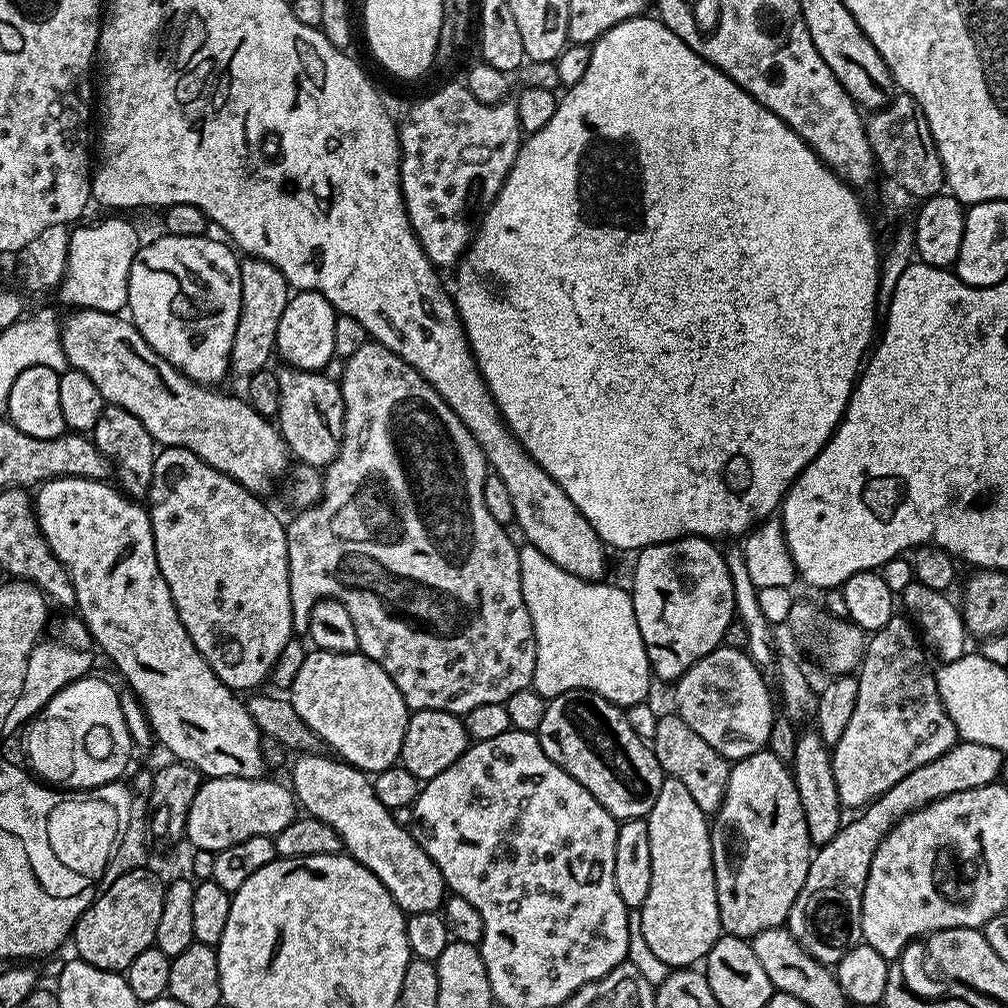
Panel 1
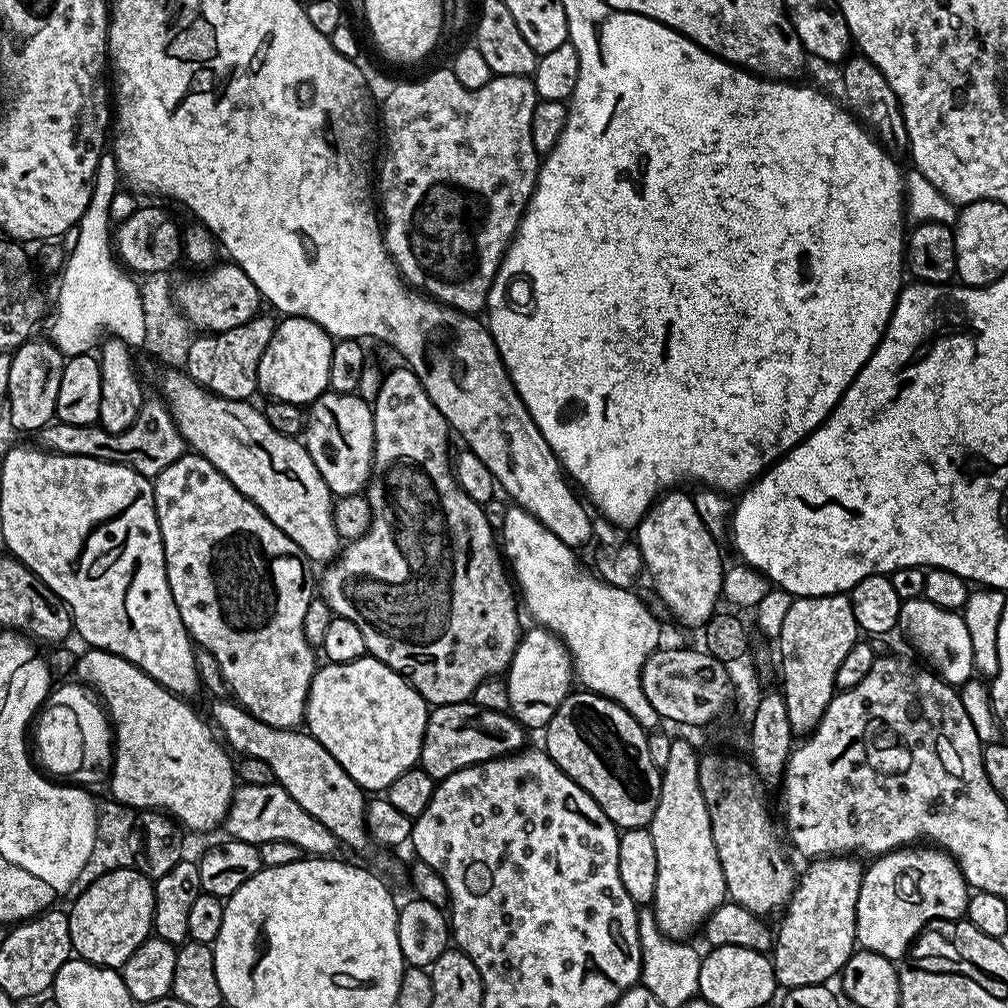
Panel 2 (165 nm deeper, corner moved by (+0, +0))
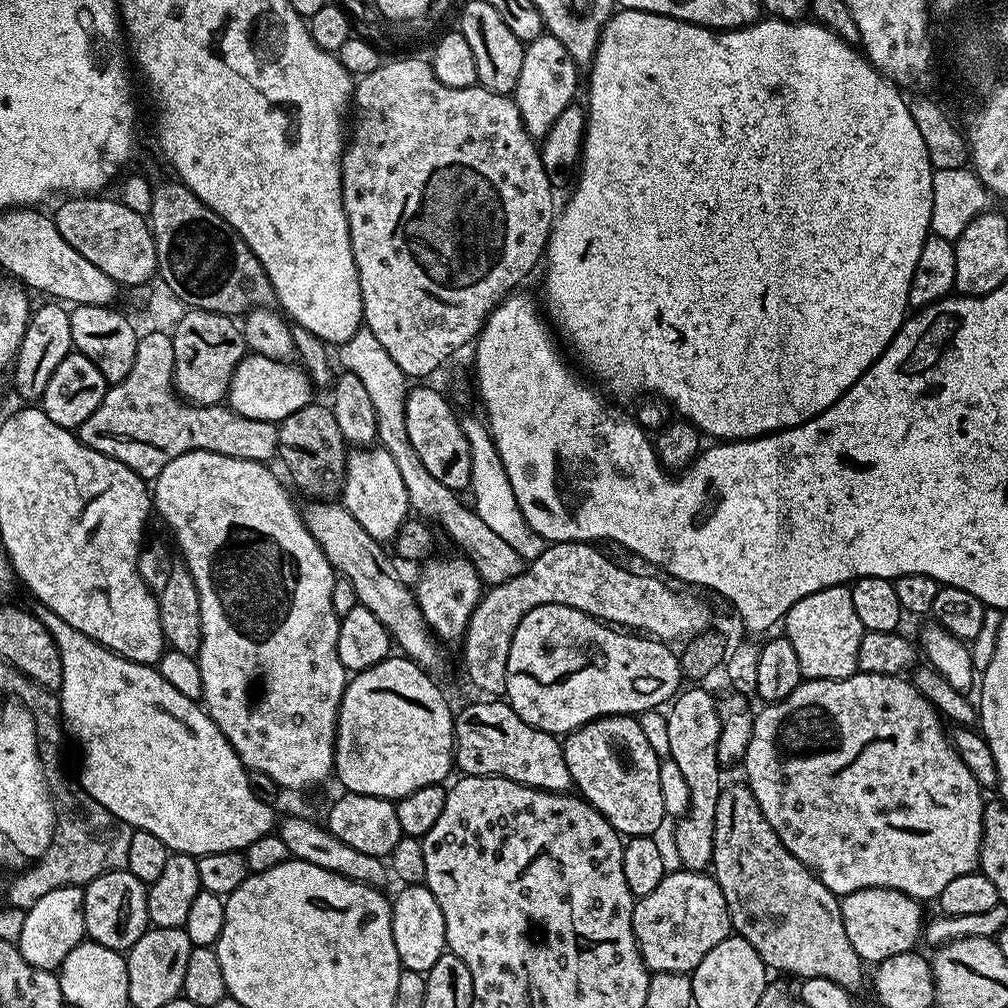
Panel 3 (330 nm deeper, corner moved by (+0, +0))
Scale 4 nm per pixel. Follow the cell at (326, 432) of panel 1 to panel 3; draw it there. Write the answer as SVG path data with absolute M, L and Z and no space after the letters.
M369 446L356 448L347 453L345 462L345 478L342 491L342 503L350 514L378 541L395 541L400 535L400 528L409 519L410 509L406 482L402 482L402 474L394 463L394 458L384 448Z

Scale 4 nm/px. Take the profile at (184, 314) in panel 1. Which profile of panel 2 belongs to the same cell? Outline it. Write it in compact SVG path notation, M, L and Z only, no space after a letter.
M231 262L217 263L201 276L192 276L189 280L177 283L174 288L174 304L177 309L201 333L215 334L234 330L234 326L242 326L250 322L261 311L262 297L260 291L250 282L250 278L242 269Z

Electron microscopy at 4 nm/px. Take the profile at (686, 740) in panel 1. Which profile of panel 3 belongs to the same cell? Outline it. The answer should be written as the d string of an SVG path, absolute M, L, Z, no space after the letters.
M725 783L718 794L710 872L726 898L728 917L732 920L735 935L750 942L773 973L789 972L804 980L826 978L849 990L856 990L863 980L865 983L865 965L854 946L850 946L850 938L846 938L846 926L842 922L840 900L836 893L830 891L811 868L786 850L778 834L774 834L774 826L766 822L766 814L762 814L762 806L758 806L758 798L754 798L747 783Z

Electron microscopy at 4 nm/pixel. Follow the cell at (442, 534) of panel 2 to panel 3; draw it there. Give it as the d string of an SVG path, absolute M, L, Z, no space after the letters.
M463 555L448 556L445 560L432 558L423 565L424 577L414 584L416 600L429 628L441 641L459 641L468 629L470 618L482 595L482 579L470 559Z

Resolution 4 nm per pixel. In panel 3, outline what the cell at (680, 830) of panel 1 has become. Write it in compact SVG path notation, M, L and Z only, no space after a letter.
M688 686L688 689L685 687L671 701L666 712L668 718L666 731L670 737L668 756L678 764L689 786L688 810L675 821L676 856L689 872L704 872L712 863L714 814L722 787L722 779L720 780L722 765L718 760L720 724L717 701L717 697L715 695L712 697L704 686Z

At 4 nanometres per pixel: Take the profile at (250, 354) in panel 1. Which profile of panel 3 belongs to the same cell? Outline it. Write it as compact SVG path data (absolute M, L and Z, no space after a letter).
M189 307L184 316L176 321L176 328L170 333L174 342L174 370L172 382L177 392L189 404L201 406L216 406L228 395L228 387L232 381L234 370L238 362L242 362L246 355L246 345L241 325L231 316L222 313L207 312L204 309Z

